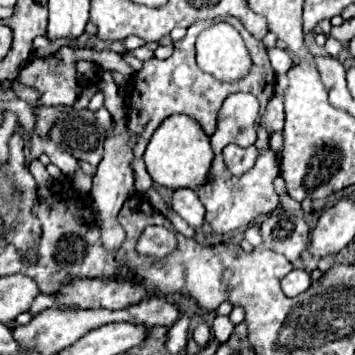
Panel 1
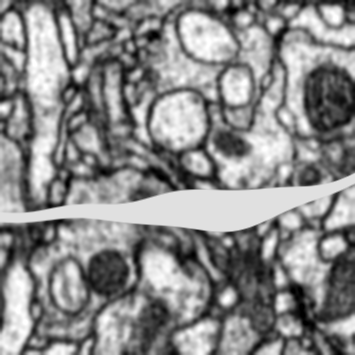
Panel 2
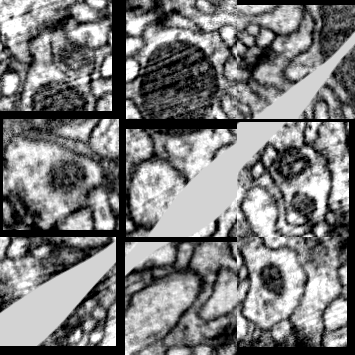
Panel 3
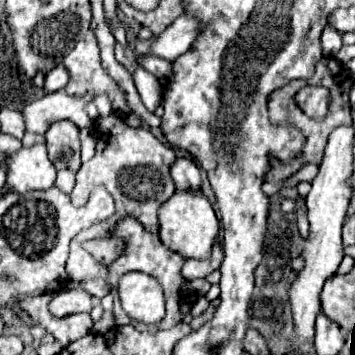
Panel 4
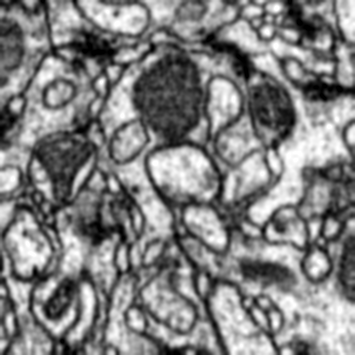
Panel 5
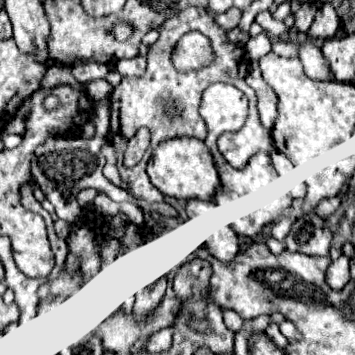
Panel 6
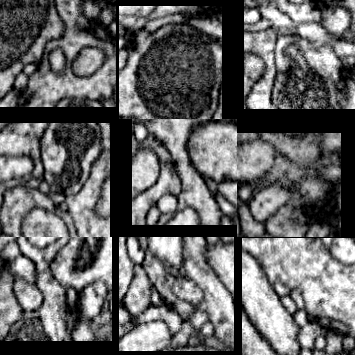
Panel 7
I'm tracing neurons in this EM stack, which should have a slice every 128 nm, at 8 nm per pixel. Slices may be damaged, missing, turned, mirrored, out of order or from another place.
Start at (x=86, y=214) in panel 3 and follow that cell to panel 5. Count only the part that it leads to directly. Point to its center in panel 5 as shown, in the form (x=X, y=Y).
(x=286, y=226)

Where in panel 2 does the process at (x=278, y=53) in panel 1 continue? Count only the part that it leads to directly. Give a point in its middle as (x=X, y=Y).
(x=242, y=19)

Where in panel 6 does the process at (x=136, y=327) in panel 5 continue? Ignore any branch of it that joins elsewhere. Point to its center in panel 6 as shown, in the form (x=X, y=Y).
(x=160, y=341)

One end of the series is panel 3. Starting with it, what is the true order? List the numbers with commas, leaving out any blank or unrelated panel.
3, 7, 5, 6, 1, 2, 4

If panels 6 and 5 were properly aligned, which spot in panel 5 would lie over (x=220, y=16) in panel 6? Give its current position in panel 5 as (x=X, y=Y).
(x=222, y=8)

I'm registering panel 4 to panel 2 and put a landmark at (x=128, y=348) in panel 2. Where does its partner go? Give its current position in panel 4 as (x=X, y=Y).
(x=277, y=27)

